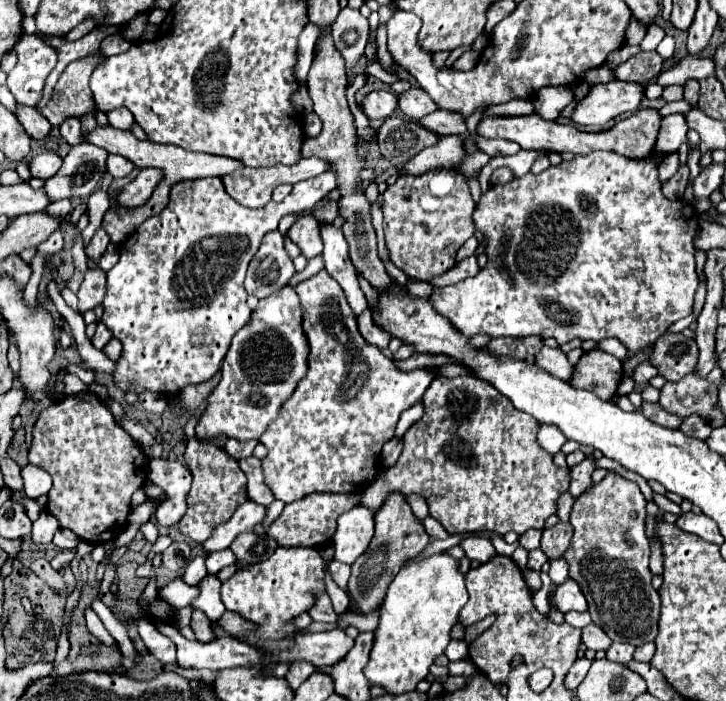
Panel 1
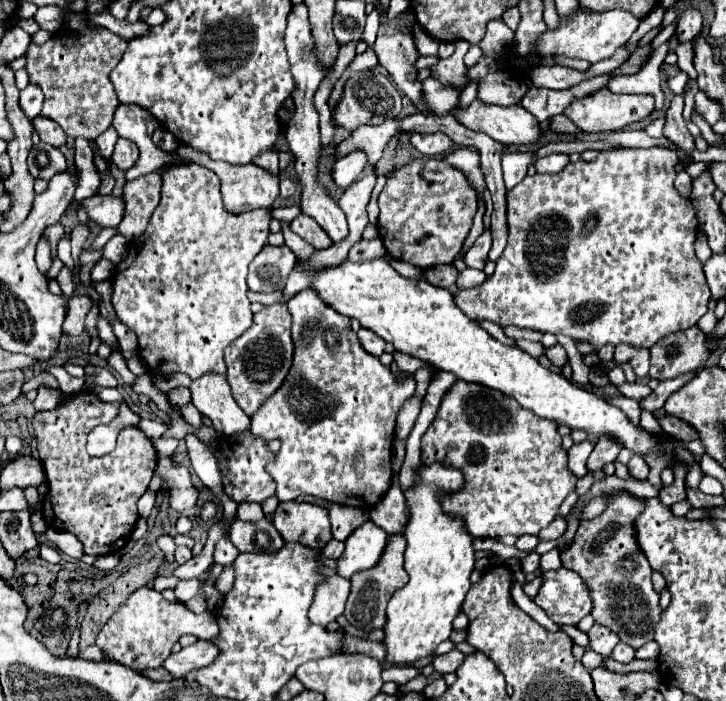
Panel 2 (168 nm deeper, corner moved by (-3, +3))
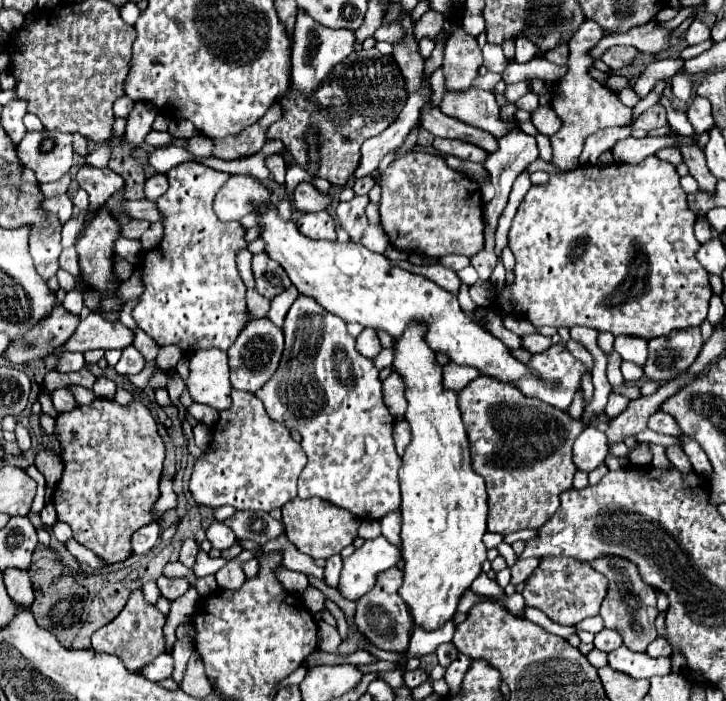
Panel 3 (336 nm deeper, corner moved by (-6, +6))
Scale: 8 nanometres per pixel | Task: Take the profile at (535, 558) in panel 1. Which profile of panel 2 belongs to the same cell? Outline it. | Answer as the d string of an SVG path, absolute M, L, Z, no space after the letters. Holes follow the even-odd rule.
M530 552L530 554L526 554L526 556L522 558L522 570L524 570L526 574L532 574L538 566L540 566L540 554L538 554L538 552Z

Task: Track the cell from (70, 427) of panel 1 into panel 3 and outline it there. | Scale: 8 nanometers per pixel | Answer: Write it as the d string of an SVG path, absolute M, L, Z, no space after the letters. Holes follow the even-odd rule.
M95 399L91 405L61 413L57 417L55 437L61 443L65 465L63 477L53 493L59 521L69 523L73 537L105 565L125 561L133 553L133 533L157 521L153 507L159 499L165 443L157 433L151 411L139 401L123 407L117 401Z

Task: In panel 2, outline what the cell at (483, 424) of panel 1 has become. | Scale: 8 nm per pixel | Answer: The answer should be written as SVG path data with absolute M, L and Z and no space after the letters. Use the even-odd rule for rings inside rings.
M456 380L452 388L442 396L436 418L422 436L422 464L444 462L448 468L456 468L462 472L464 488L454 494L444 494L440 498L440 504L444 512L452 518L458 518L464 524L466 532L474 538L538 534L558 516L560 504L574 490L578 480L566 464L566 450L562 448L562 438L556 432L558 426L552 424L552 420L544 420L528 412L510 396L506 396L506 406L502 404L502 400L502 392L484 388L482 384Z

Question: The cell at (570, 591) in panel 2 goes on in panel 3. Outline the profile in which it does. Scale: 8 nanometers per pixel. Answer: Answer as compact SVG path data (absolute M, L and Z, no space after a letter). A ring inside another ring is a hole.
M543 557L535 573L531 573L531 577L525 581L523 589L523 597L529 607L537 607L551 621L569 627L575 627L583 619L597 615L605 595L607 579L597 573L587 561L579 561L573 557Z

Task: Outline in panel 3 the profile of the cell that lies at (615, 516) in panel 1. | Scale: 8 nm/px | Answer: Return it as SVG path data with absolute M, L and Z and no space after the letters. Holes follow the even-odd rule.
M603 557L591 561L599 573L603 573L609 579L609 593L601 605L601 617L605 621L605 627L615 629L621 637L627 649L631 651L645 651L651 641L655 641L655 617L657 617L657 591L643 583L639 577L637 565L631 561L625 561L621 557Z

